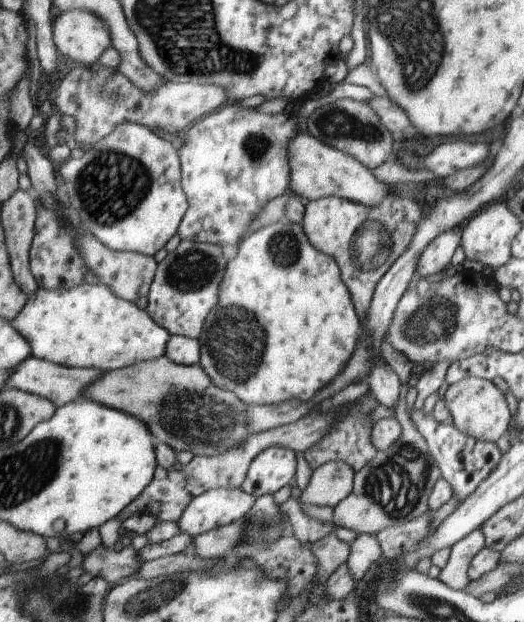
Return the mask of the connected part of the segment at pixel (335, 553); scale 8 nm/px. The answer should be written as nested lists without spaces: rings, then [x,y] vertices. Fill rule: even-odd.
[[[330,533],[308,544],[308,546],[317,559],[315,577],[319,583],[326,583],[331,573],[337,567],[341,567],[341,563],[346,563],[350,555],[350,545],[335,535],[330,535]]]

